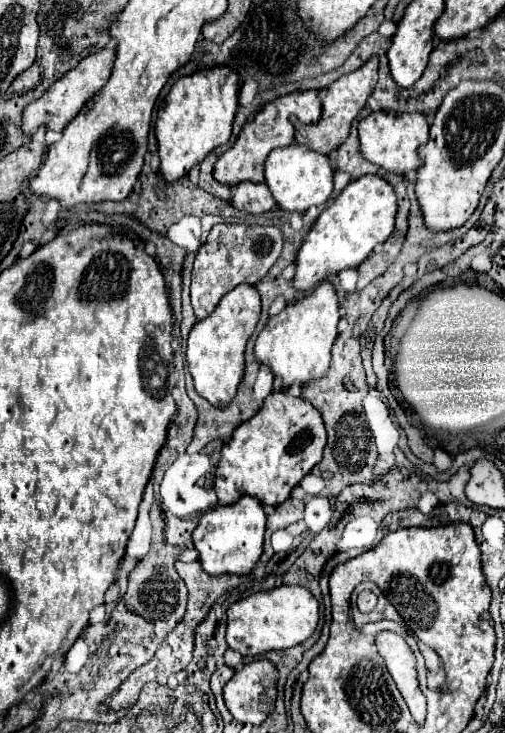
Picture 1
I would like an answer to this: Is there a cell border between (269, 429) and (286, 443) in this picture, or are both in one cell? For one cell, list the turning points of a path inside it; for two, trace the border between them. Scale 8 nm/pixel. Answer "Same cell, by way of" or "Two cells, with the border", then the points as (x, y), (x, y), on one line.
Same cell, by way of (284, 430)

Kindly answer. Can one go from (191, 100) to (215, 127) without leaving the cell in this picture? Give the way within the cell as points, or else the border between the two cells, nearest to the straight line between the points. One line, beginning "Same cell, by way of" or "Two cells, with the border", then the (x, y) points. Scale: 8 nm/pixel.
Same cell, by way of (197, 129)

